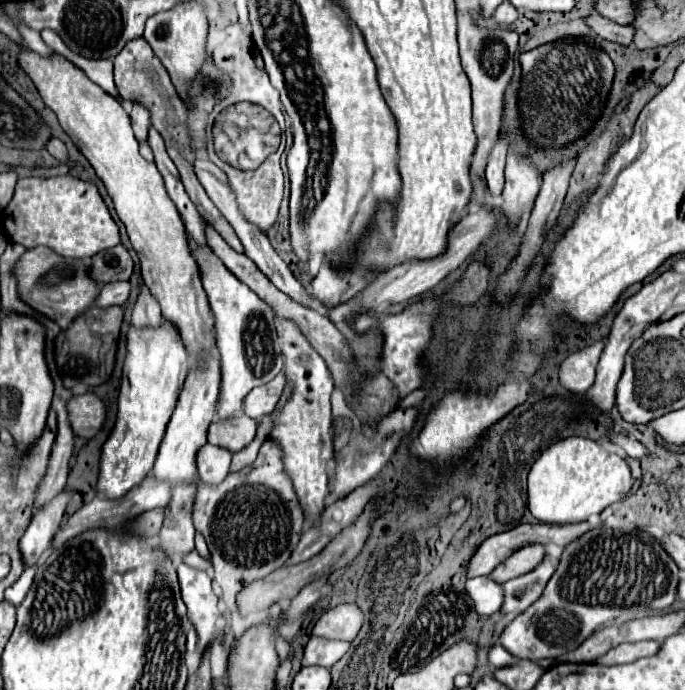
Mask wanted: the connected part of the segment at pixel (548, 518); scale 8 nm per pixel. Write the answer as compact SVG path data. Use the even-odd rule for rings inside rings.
M569 438L549 446L531 466L527 476L527 506L539 522L577 524L623 500L631 490L631 480L631 470L621 456L591 438Z

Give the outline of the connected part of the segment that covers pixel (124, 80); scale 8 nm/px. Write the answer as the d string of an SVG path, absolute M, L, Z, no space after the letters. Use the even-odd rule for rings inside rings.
M135 38L129 40L125 44L125 48L115 56L113 60L115 64L115 86L119 90L119 96L125 102L141 102L151 110L151 124L157 128L157 132L163 136L165 140L165 148L169 158L173 160L173 164L177 166L179 174L181 174L181 182L185 186L185 192L189 194L191 202L197 206L199 214L207 220L207 224L215 226L215 230L223 236L223 240L237 252L243 252L243 246L235 234L235 230L229 226L229 222L221 216L221 212L215 208L215 204L211 202L211 198L207 196L205 188L201 186L201 182L197 180L197 176L193 174L193 162L195 162L195 154L189 148L189 136L187 136L187 128L185 128L185 104L183 100L177 96L177 90L165 70L165 66L161 66L161 60L153 54L153 48L145 42L145 38ZM177 118L179 118L179 126L177 126Z

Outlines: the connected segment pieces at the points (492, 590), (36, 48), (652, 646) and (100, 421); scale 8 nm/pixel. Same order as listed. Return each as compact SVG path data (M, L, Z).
M479 576L467 580L467 594L475 602L475 610L483 616L491 616L503 606L503 590L501 584L493 582L489 576Z
M19 28L19 30L21 30L21 34L23 34L29 50L33 50L33 52L37 52L37 54L41 54L41 56L51 56L51 54L53 54L53 52L49 50L49 46L41 40L39 32L35 32L35 30L31 30L31 28Z
M647 640L647 642L635 642L635 644L619 644L617 648L609 650L603 658L599 658L599 664L605 666L613 666L613 664L627 664L627 662L635 662L641 656L649 656L655 654L659 650L657 642Z
M95 392L69 400L69 420L77 436L93 438L105 424L105 404Z

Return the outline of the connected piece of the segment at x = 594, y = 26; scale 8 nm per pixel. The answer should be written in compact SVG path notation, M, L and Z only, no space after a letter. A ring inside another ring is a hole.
M589 16L585 18L587 26L601 38L623 44L623 46L631 46L631 38L633 38L633 28L631 26L619 26L603 16Z

